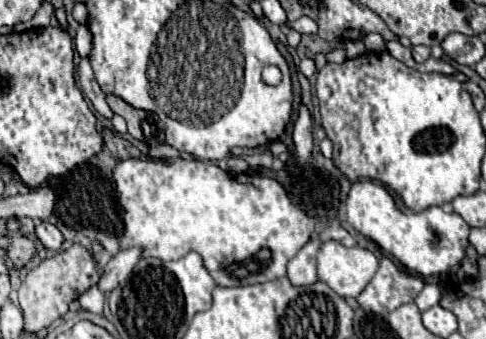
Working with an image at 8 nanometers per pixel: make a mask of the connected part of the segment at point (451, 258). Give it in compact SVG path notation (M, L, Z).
M361 180L351 186L347 196L347 222L363 236L375 240L387 254L391 254L403 270L419 276L435 276L445 272L457 272L465 250L469 246L469 226L455 212L443 212L439 206L431 206L423 212L401 210L391 192L373 180Z

